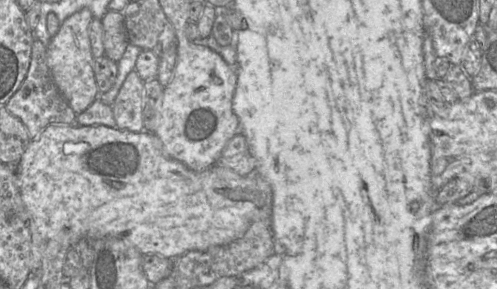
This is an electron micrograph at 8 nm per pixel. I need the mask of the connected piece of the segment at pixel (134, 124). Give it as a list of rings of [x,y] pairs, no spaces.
[[[135,69],[124,80],[112,105],[113,116],[119,130],[131,132],[143,130],[144,82]]]

